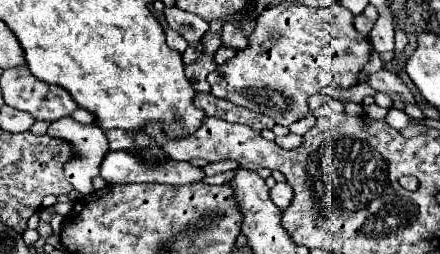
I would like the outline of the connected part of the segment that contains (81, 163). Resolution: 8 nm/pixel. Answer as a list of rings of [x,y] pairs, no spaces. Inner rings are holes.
[[[65,116],[51,122],[47,134],[69,140],[77,148],[79,160],[73,160],[69,166],[65,166],[65,178],[79,192],[79,198],[93,194],[91,180],[99,176],[99,166],[109,152],[105,132],[97,124],[85,126],[75,122],[71,116]]]

